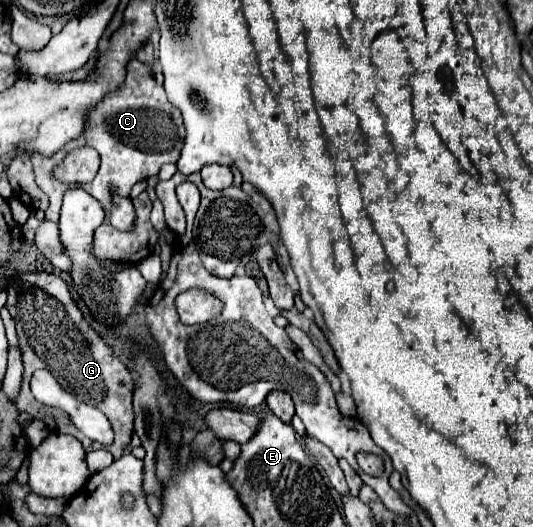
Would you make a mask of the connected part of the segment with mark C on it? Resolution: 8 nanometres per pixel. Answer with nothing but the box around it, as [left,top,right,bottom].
[31,59,185,221]

